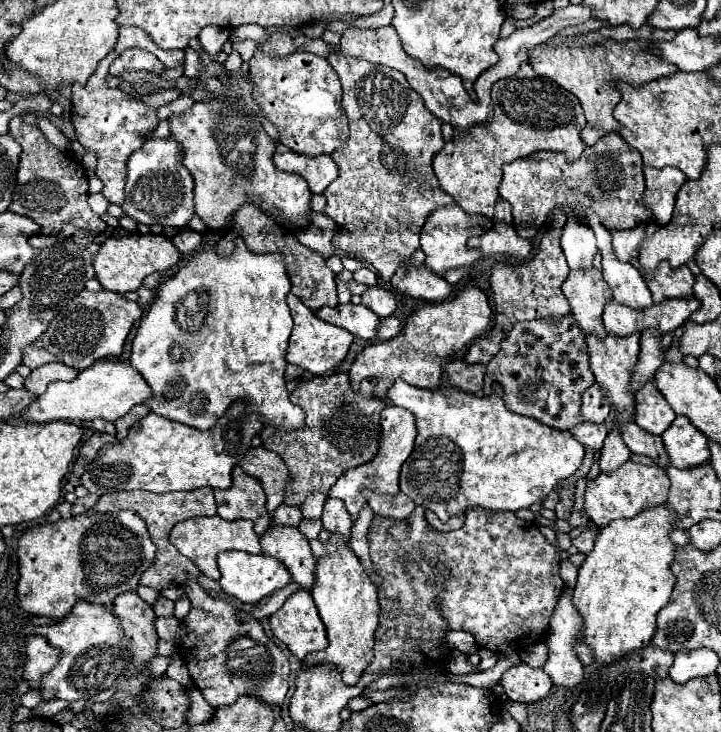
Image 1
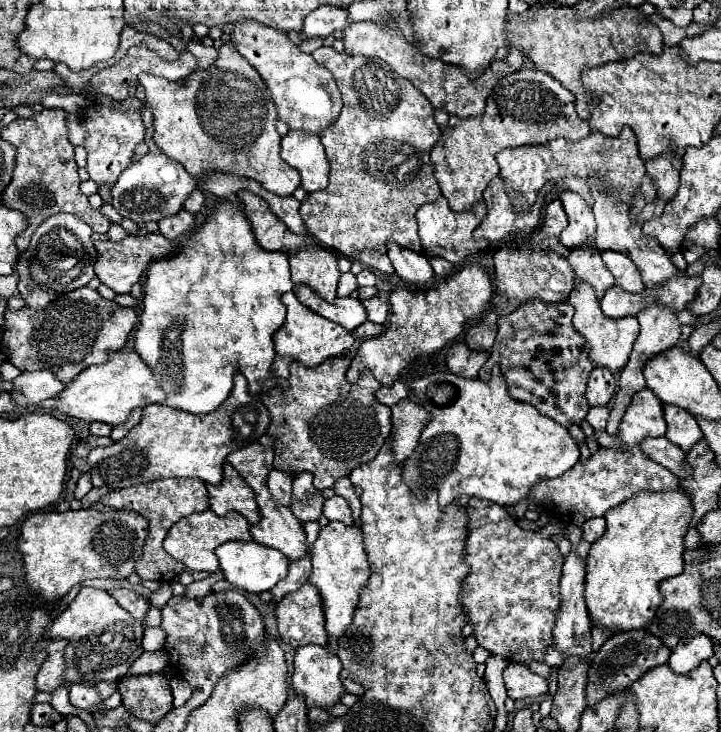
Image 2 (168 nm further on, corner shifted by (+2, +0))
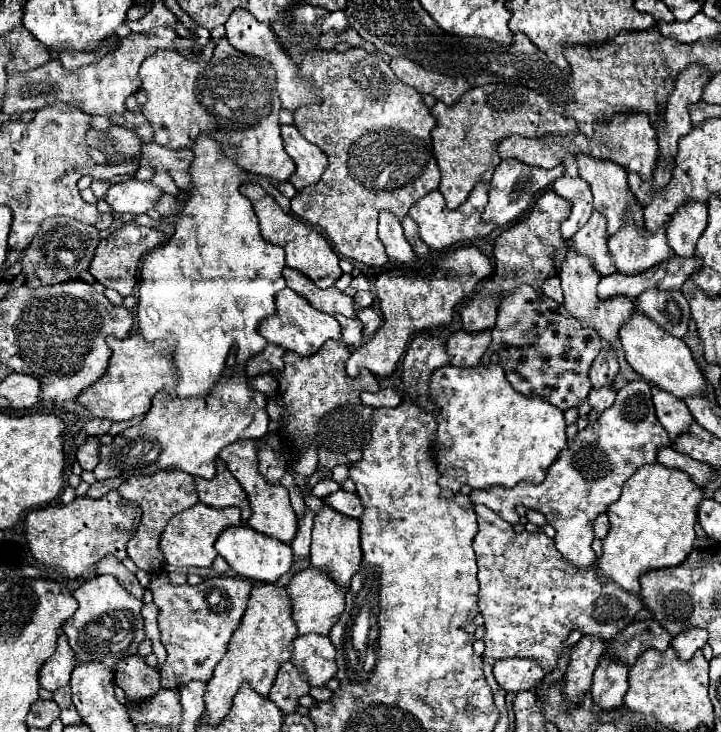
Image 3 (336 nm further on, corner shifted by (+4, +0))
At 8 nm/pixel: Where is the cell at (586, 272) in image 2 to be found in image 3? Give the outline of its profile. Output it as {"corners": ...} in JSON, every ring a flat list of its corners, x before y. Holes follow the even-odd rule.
{"corners":[[593,210,589,222,571,238,571,244,579,254,585,254,593,260,601,276,609,276,613,270,617,270,607,248,607,222,601,212]]}

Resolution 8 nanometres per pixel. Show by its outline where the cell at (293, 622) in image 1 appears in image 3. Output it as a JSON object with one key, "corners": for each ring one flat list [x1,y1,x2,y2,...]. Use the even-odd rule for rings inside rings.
{"corners":[[305,568,303,572,297,572,289,586,287,592,291,596,291,606,293,606,293,620,299,628,299,634,321,634,327,636,331,626,339,620,339,616,343,614,345,608,345,588,341,588,339,584,335,584,329,574,325,574,325,570,317,570,317,568]]}

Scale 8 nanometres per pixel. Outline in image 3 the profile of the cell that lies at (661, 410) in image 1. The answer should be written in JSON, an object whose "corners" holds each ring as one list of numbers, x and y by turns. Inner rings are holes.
{"corners":[[643,380,629,382,617,392,613,406,599,414,597,422,579,430,577,436,569,440,561,458,549,466,545,482,521,482,521,486,513,486,513,490,505,490,505,486,495,486,493,490,473,490,471,502,485,504,511,524,517,524,517,504,541,512,547,518,547,524,551,524,557,532,557,550,577,568,587,568,593,564,593,558,597,558,591,548,591,542,595,540,593,520,619,500,625,480,633,476,639,466,657,462,657,452,667,446,671,446,671,440,655,416,651,386]]}

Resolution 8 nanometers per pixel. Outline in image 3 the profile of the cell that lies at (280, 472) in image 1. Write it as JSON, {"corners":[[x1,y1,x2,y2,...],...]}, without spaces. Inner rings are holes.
{"corners":[[241,440,241,442,233,442,229,446,225,446,225,450,221,450,219,454,225,462,227,468,231,470,231,474,239,480,239,484,243,486,243,490,247,492,247,498,251,502,251,518,247,520,247,524,267,536,273,536,285,544,289,544,295,534,297,534,297,516,291,508,289,502,289,492,287,488,283,488,281,484,269,484,261,472,257,470,257,446,255,440]]}

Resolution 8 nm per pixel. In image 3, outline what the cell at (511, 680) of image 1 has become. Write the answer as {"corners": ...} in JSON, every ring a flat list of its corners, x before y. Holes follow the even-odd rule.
{"corners":[[511,658,511,660,497,660,493,666,493,676,503,690,521,692,521,690,537,688,537,684,543,680,545,672,541,670,541,666,537,662,533,662,529,658,527,660]]}

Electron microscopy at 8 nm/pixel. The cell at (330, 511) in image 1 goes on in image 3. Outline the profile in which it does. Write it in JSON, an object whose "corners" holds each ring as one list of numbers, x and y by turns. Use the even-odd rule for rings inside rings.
{"corners":[[337,490,331,496,327,496,323,500,327,506,333,506,337,512,351,516,351,518,359,518,363,514,363,504,361,498,355,492,345,492,345,490]]}

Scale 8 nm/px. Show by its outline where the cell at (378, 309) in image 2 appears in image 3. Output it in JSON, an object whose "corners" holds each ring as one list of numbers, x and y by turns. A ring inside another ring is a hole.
{"corners":[[363,308,361,312,357,312,357,318,363,322,363,336,365,338,369,338,381,326,381,318,373,308]]}

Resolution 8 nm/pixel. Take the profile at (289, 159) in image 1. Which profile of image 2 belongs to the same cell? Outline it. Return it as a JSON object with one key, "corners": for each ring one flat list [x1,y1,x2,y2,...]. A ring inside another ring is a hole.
{"corners":[[289,130,281,140,281,158,301,174,301,188,309,194,329,184,329,162,317,136]]}

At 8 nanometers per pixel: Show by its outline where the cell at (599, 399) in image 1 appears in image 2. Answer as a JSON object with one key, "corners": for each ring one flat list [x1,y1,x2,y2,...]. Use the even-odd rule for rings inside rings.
{"corners":[[593,368,593,372,589,374,587,392,585,392,589,406,607,406,615,394,615,390,617,390,615,376,609,370]]}

